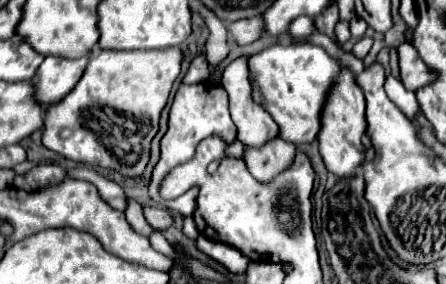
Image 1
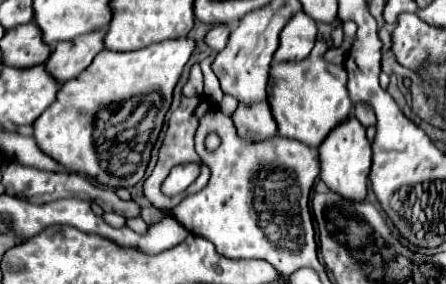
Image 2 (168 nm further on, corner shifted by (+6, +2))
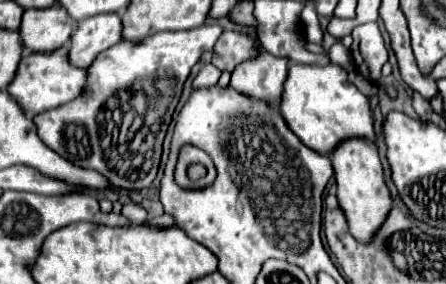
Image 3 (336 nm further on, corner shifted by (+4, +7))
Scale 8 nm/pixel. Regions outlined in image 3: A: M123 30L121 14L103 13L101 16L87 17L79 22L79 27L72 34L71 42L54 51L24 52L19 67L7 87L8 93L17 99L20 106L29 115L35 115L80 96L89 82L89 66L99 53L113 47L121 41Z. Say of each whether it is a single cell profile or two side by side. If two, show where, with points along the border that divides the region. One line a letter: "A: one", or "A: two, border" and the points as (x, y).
A: two, border (70, 43), (68, 59), (78, 66), (88, 67)

